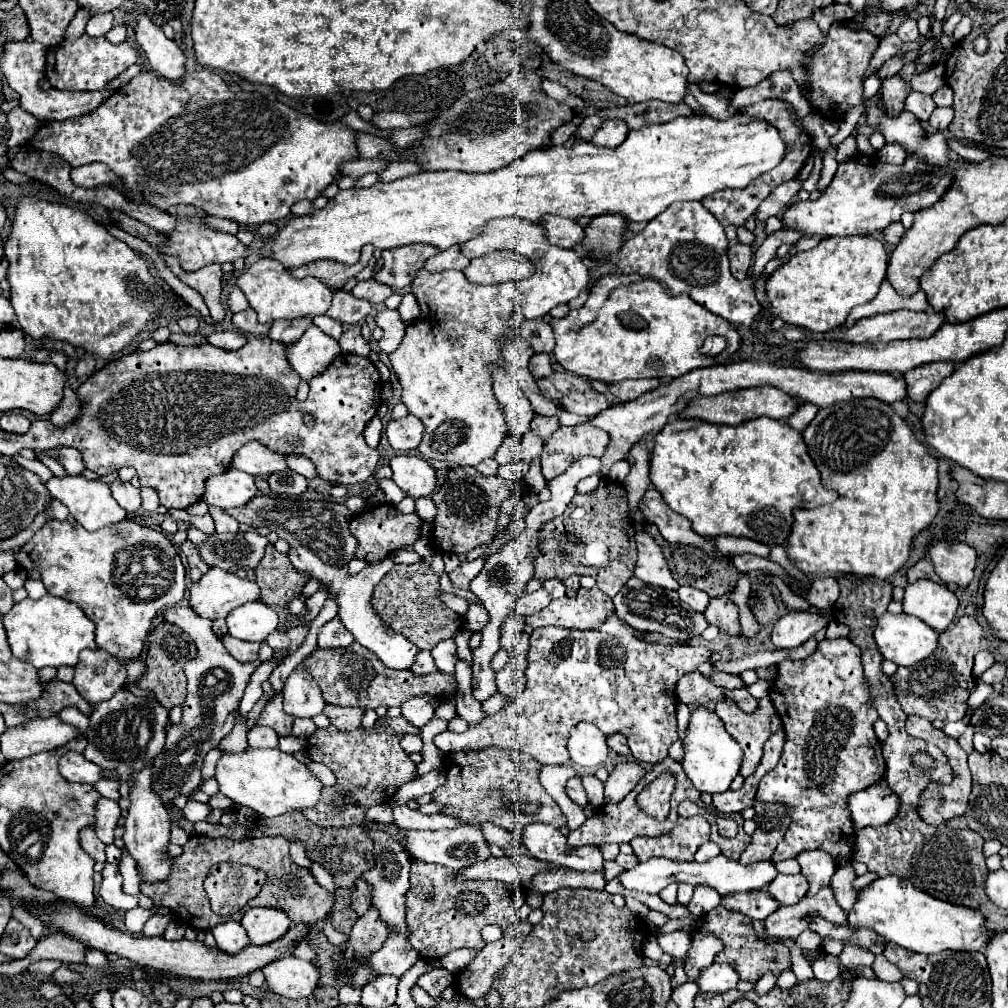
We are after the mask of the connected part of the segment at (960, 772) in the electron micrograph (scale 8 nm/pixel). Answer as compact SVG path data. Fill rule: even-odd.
M908 715L906 719L906 731L908 735L912 737L920 737L924 741L930 741L930 743L936 743L944 755L948 757L948 763L954 771L954 781L950 785L936 785L936 783L930 783L930 787L924 789L924 793L920 795L920 803L918 803L918 811L920 811L920 817L928 823L928 825L942 825L946 823L948 819L952 817L960 817L966 813L968 809L968 797L972 793L972 775L970 775L970 767L968 767L968 755L966 751L960 747L960 743L956 739L950 739L946 737L940 729L934 729L930 721L918 717L918 715Z

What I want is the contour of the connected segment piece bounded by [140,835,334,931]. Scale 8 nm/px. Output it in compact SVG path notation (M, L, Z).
M192 835L188 839L188 843L184 845L184 853L174 859L174 867L172 867L172 875L168 877L168 883L164 883L164 885L158 883L156 887L148 887L144 883L140 887L140 891L144 895L148 895L154 901L154 905L164 905L164 907L172 909L180 919L184 919L186 925L190 925L198 931L208 931L216 923L220 923L222 917L210 909L202 883L208 875L208 869L214 863L222 863L222 861L234 861L240 865L252 865L252 867L264 869L268 879L266 879L260 895L254 899L256 901L254 905L280 909L280 911L288 913L288 917L294 925L298 925L298 923L314 925L316 921L324 919L334 907L334 895L330 895L324 887L320 887L320 883L314 879L310 869L300 867L290 859L288 841L282 837L262 837L262 839L250 837L250 839L242 839L242 841L232 841L230 837L210 839L210 837Z

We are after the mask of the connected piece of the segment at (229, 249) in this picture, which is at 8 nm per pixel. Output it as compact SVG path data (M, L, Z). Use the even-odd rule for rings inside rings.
M174 207L168 213L180 217L180 223L178 223L176 231L172 235L168 235L170 243L162 251L168 253L168 255L180 257L180 263L182 263L184 271L198 271L198 269L206 267L206 265L212 265L212 263L226 263L226 261L234 263L240 257L248 257L248 247L244 243L240 243L236 239L236 235L206 229L204 225L200 225L200 219L204 219L206 215L200 215L198 211L192 211L192 207Z

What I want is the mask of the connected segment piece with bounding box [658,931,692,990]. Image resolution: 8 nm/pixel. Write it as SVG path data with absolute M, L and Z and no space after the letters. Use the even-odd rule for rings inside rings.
M672 931L672 933L660 935L658 943L660 943L662 951L672 957L670 965L674 967L674 976L671 978L671 985L672 990L674 990L674 987L688 981L688 977L684 972L684 963L686 963L688 951L692 949L690 933L686 933L686 931Z

